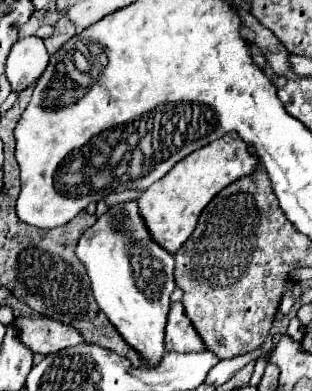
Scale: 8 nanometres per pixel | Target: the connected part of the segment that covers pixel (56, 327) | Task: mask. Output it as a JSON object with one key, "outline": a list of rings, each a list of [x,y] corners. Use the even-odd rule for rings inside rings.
{"outline":[[[16,317],[16,327],[20,329],[20,341],[30,347],[34,353],[56,353],[66,347],[86,343],[72,325],[64,325],[60,321],[48,317]]]}

